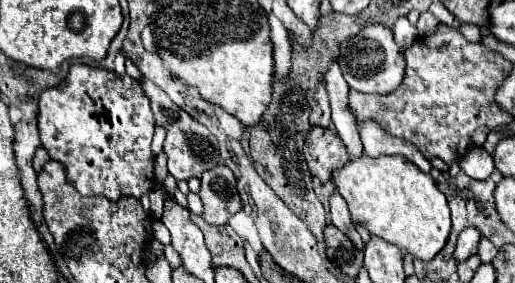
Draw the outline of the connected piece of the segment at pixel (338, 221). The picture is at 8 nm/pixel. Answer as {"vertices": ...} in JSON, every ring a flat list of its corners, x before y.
{"vertices":[[334,192,334,194,330,196,330,218,332,218,332,224,334,224,338,230,346,232,346,236,356,244,356,248,364,248,364,242,362,242,360,234,356,232,356,228,354,228,354,224,352,224,352,220,350,220,348,206,346,206,346,202,342,200,342,196,340,196,338,192]]}

